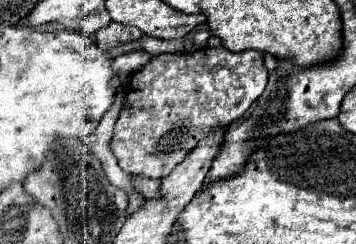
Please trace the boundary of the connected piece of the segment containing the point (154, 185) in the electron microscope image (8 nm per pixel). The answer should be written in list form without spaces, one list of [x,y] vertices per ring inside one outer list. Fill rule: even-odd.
[[[135,177],[135,179],[137,179],[135,189],[139,189],[141,195],[145,195],[145,199],[163,199],[159,181],[153,181],[153,179],[147,179],[147,177]]]

